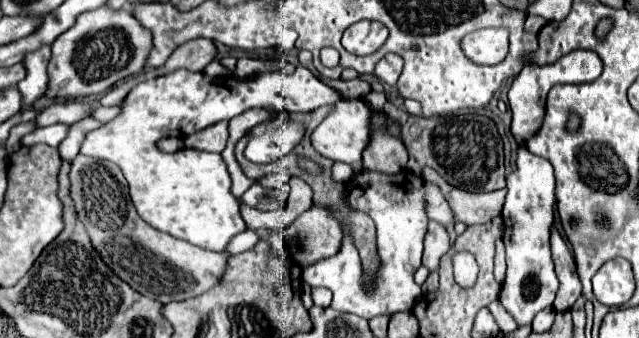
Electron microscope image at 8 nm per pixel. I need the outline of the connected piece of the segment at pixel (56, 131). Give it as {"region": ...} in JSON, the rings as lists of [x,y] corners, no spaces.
{"region":[[[52,124],[48,128],[36,128],[34,132],[26,134],[22,138],[22,144],[24,146],[30,146],[30,144],[38,144],[38,142],[44,142],[48,146],[58,146],[68,134],[68,126],[64,124]]]}

